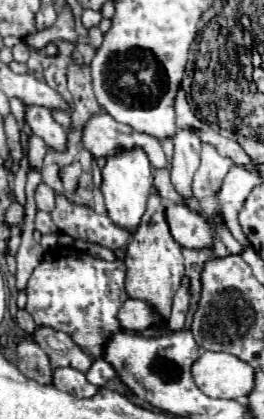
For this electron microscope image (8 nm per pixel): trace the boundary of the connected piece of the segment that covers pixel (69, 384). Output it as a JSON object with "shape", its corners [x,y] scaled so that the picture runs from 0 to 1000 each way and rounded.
{"shape":[[[212,876],[197,895],[197,919],[227,933],[273,938],[280,947],[348,947],[371,933],[364,919],[326,909],[311,885],[273,876]]]}

